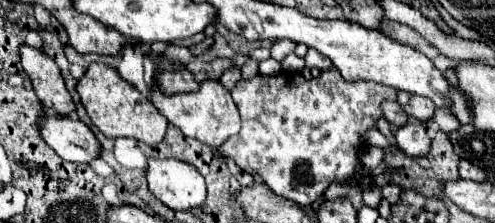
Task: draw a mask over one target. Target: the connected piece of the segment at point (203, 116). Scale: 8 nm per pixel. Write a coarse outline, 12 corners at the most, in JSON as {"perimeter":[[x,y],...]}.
{"perimeter":[[219,80],[197,92],[149,98],[183,134],[211,148],[239,132],[239,110]]}

